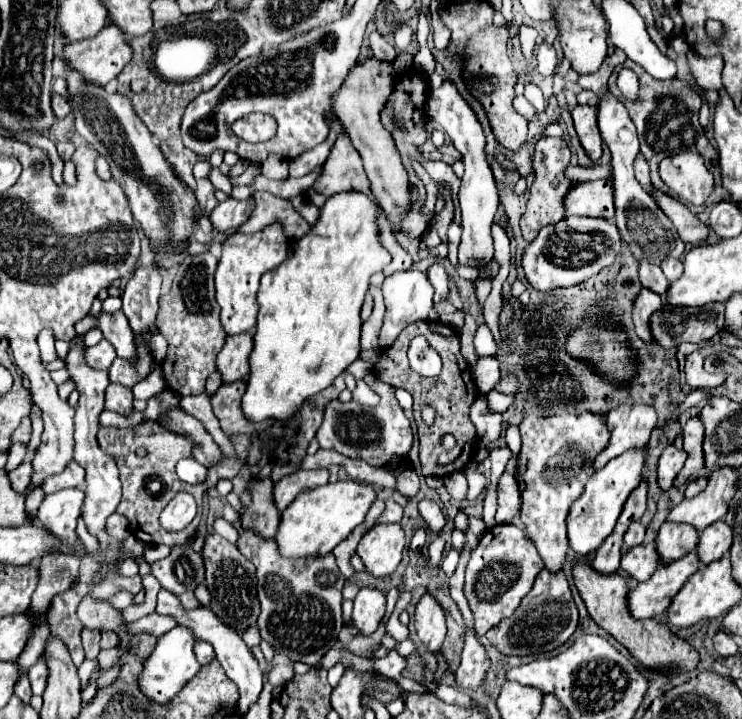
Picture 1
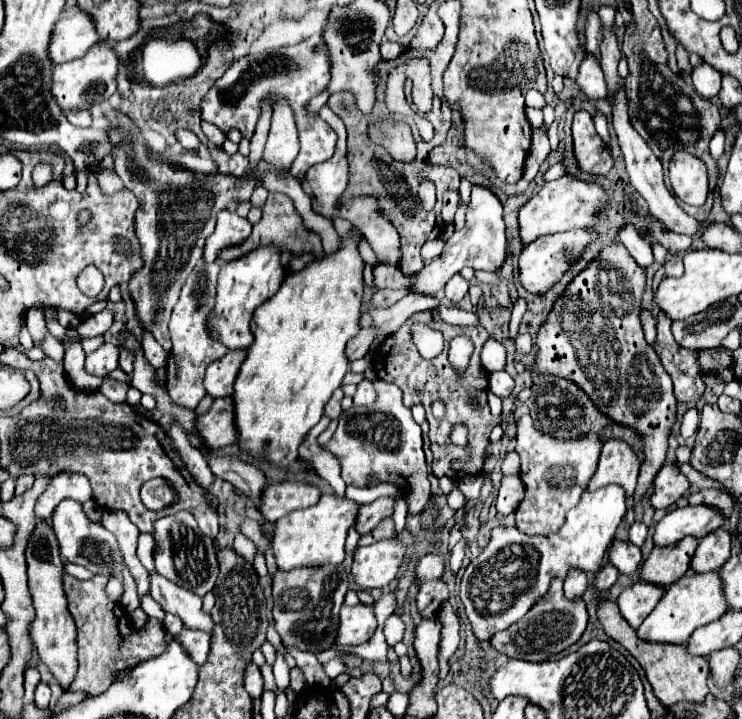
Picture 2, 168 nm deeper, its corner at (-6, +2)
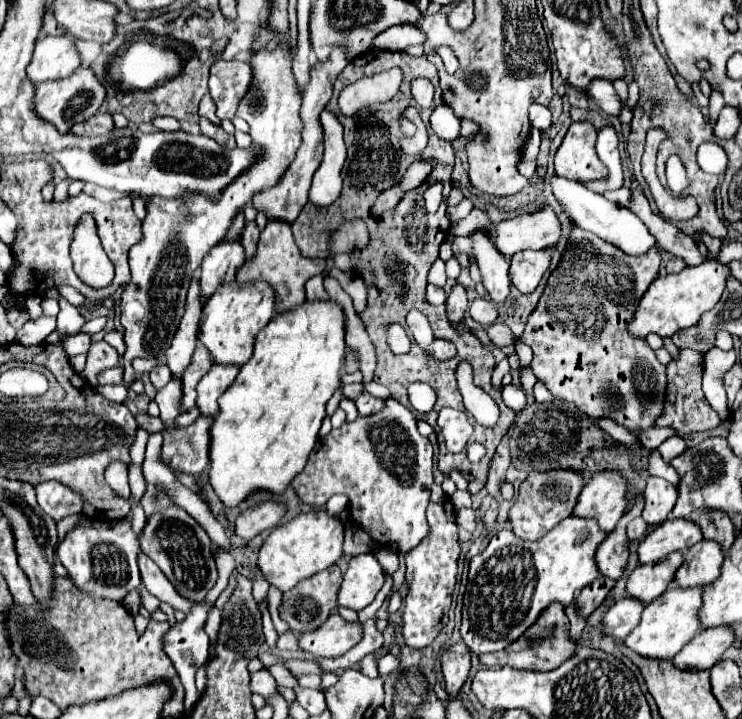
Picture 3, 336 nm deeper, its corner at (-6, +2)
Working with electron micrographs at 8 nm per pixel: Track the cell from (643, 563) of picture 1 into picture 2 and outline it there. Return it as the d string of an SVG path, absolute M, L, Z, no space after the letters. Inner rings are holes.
M614 539L612 545L610 545L610 549L608 549L608 561L622 575L630 575L630 573L636 571L636 567L640 567L642 555L640 555L640 549L636 545L632 545L630 541Z

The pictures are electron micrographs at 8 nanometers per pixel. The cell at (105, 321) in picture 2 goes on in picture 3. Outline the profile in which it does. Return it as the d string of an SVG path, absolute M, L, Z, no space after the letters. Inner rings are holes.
M76 333L64 339L66 341L66 353L70 353L70 357L88 351L88 347L92 345L92 335L90 333Z

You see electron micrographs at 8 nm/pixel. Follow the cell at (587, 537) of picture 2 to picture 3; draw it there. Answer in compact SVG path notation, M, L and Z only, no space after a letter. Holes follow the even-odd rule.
M568 515L566 519L562 519L540 541L522 541L510 529L502 529L496 535L492 535L488 547L470 559L470 573L464 593L462 627L460 627L462 639L470 647L470 651L482 655L482 653L504 649L514 639L518 639L530 627L530 623L536 621L538 613L544 607L548 607L552 601L570 605L580 593L580 589L584 585L590 585L600 575L594 555L604 539L606 533L600 529L598 521L588 517L576 517L576 515Z

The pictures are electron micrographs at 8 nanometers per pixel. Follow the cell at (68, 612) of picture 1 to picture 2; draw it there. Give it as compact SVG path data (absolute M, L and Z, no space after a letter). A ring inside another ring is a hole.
M64 575L64 591L70 603L70 613L78 629L78 637L76 637L78 673L72 685L68 687L68 691L82 691L86 695L104 693L114 683L116 671L134 669L142 661L148 661L166 651L168 641L162 621L148 619L142 629L134 629L126 619L126 613L120 607L120 603L108 599L104 591L106 583L108 579L104 575L96 575L88 581L80 581L76 577Z

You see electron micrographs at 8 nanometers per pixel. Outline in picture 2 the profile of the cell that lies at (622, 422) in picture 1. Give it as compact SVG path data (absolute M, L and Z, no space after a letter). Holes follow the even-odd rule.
M610 439L602 445L600 463L594 477L588 483L588 491L602 489L606 485L620 485L626 489L626 509L634 507L636 477L640 471L640 461L628 443Z

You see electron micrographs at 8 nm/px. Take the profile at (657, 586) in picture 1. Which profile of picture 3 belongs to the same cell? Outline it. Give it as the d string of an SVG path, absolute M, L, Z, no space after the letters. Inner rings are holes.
M634 597L618 599L604 615L606 633L618 641L624 641L630 635L630 631L638 625L644 607L646 605Z

